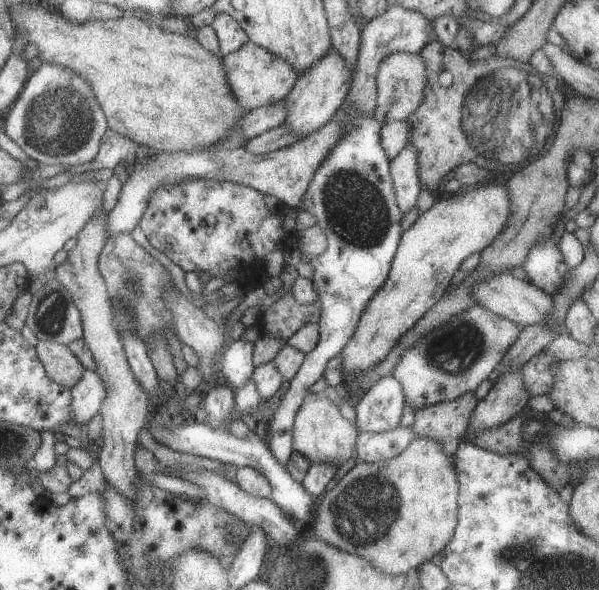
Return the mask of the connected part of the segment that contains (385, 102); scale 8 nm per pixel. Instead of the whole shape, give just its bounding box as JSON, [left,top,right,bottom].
[374,52,427,125]

